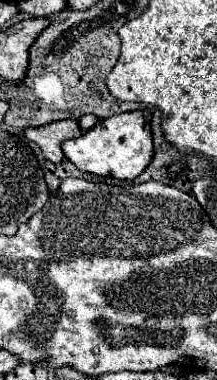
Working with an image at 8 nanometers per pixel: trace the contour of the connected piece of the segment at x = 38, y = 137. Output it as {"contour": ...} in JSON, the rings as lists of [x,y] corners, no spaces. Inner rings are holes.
{"contour":[[[57,120],[45,126],[37,126],[37,128],[27,128],[25,136],[29,140],[33,140],[43,156],[49,162],[61,162],[63,160],[63,152],[61,152],[61,142],[69,140],[69,138],[79,138],[81,130],[79,124],[75,120]]]}

